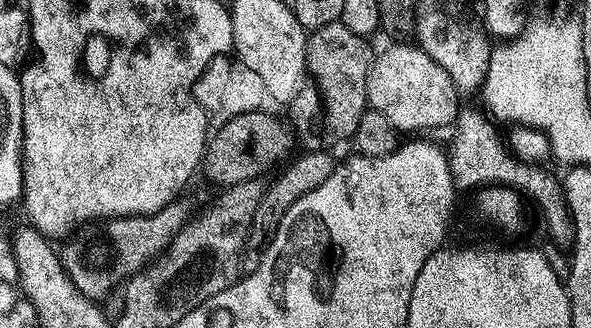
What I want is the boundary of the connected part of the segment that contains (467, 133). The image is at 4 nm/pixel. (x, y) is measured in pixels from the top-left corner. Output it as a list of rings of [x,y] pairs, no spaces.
[[[468,114],[465,118],[464,115],[457,117],[454,123],[456,135],[452,138],[452,150],[447,151],[447,156],[452,182],[456,185],[457,191],[464,192],[471,186],[483,188],[489,184],[499,184],[511,186],[521,195],[529,194],[540,205],[540,210],[548,221],[548,230],[552,233],[551,241],[556,244],[571,243],[574,237],[572,217],[569,216],[568,205],[564,202],[561,183],[557,179],[555,182],[550,175],[542,171],[544,169],[514,157],[506,149],[502,134],[495,130],[497,127],[487,117],[484,118],[475,118],[474,115]]]

